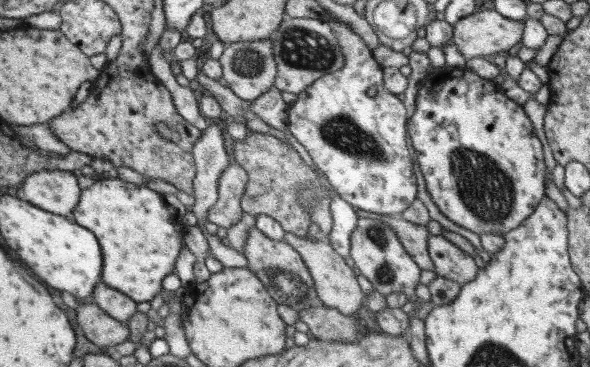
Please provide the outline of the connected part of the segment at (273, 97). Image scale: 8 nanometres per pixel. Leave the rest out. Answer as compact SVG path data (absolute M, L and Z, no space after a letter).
M270 87L260 97L249 102L251 103L250 111L256 114L258 119L262 119L266 125L275 130L286 131L288 104L282 100L277 87Z

